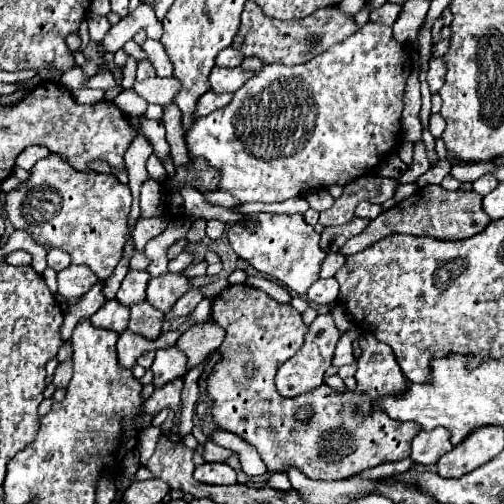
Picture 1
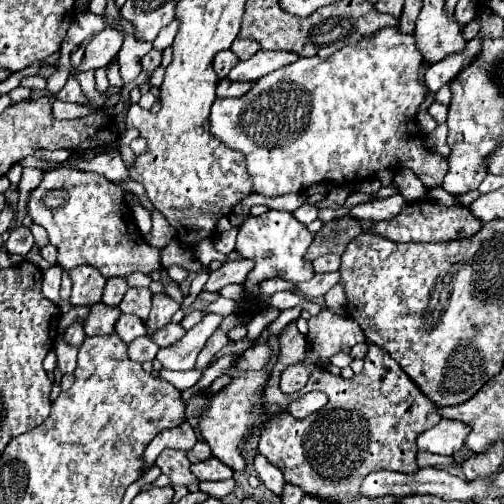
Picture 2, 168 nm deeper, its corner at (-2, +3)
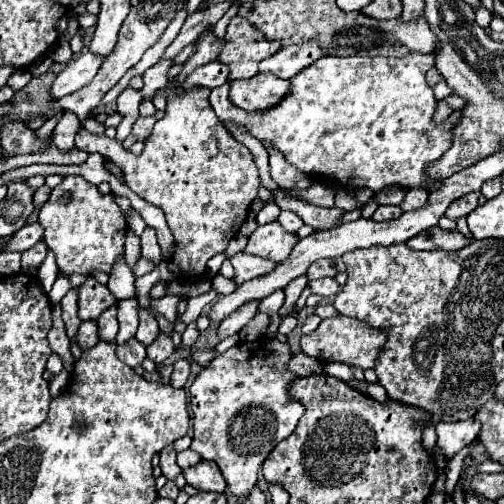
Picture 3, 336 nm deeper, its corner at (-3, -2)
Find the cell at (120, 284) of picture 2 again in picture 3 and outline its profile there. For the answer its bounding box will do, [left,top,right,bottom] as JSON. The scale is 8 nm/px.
[98,305,118,341]

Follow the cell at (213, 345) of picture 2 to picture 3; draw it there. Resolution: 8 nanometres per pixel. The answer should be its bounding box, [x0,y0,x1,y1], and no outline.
[218,301,260,341]

